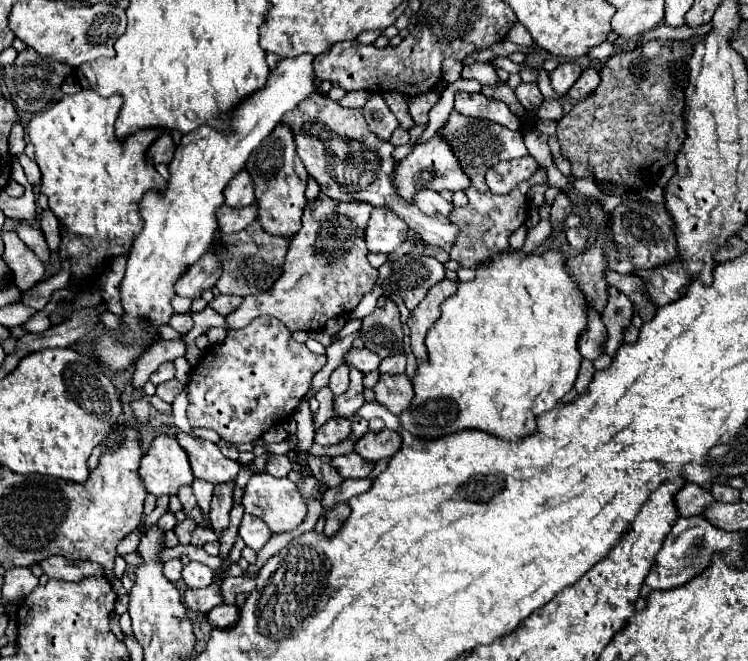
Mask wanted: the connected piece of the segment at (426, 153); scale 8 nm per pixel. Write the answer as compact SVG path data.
M434 136L432 140L420 144L414 148L414 152L400 160L396 166L394 166L394 172L392 172L392 186L396 188L396 194L412 204L412 198L416 196L416 192L424 190L424 188L430 188L434 192L442 192L442 190L464 190L468 186L468 176L464 176L456 156L452 156L452 150L448 150L446 146L446 140L442 140L440 136Z

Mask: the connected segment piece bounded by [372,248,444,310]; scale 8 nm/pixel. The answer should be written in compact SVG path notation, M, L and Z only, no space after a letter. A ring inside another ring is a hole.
M414 248L414 250L406 252L404 256L396 258L396 260L386 260L378 268L378 280L374 284L372 294L374 296L380 296L380 294L386 294L386 296L396 294L396 296L402 298L402 302L406 304L408 310L414 310L424 300L424 296L428 294L428 290L434 284L438 284L442 278L444 278L444 266L434 256L428 256L424 252L424 248Z

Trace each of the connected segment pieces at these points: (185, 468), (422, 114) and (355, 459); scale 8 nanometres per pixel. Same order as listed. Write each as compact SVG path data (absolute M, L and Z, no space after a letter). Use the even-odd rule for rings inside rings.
M160 434L150 442L138 474L146 492L156 498L174 496L182 484L194 480L186 452L170 434Z
M424 92L420 96L410 98L410 116L414 118L416 124L426 124L428 122L428 112L438 102L438 98L440 96L436 92Z
M356 452L332 458L330 464L338 470L338 474L342 478L366 478L374 468L374 464L364 464L364 460L360 460L360 456L356 456Z

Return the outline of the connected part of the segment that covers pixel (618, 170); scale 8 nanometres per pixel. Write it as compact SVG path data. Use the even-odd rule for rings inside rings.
M652 40L642 48L636 48L626 54L610 56L600 72L600 86L592 96L576 102L576 106L558 122L558 142L562 154L572 162L572 174L584 178L590 168L594 168L596 182L612 182L626 190L642 190L656 184L666 164L674 162L678 150L686 140L682 106L684 96L680 90L678 72L670 68L672 62L686 62L692 56L690 42L670 42L670 40Z

